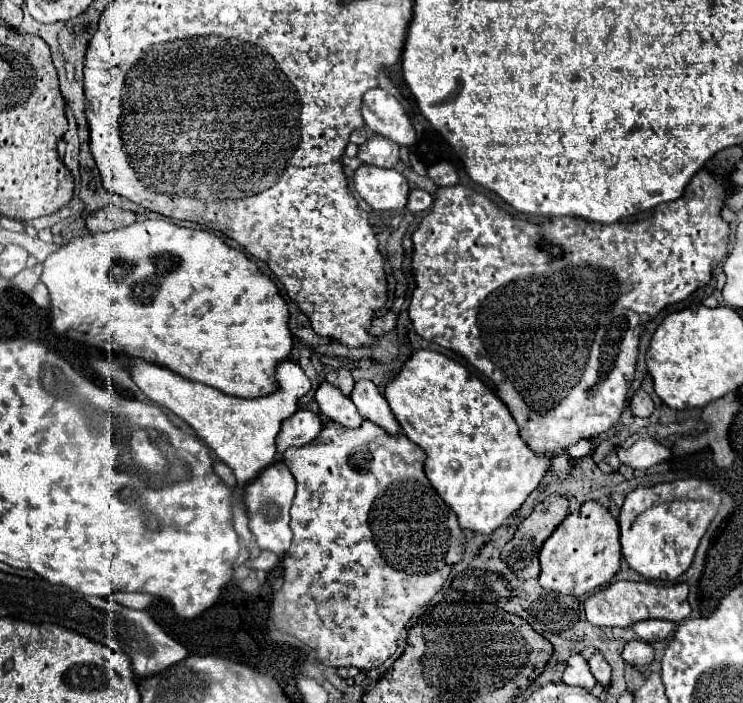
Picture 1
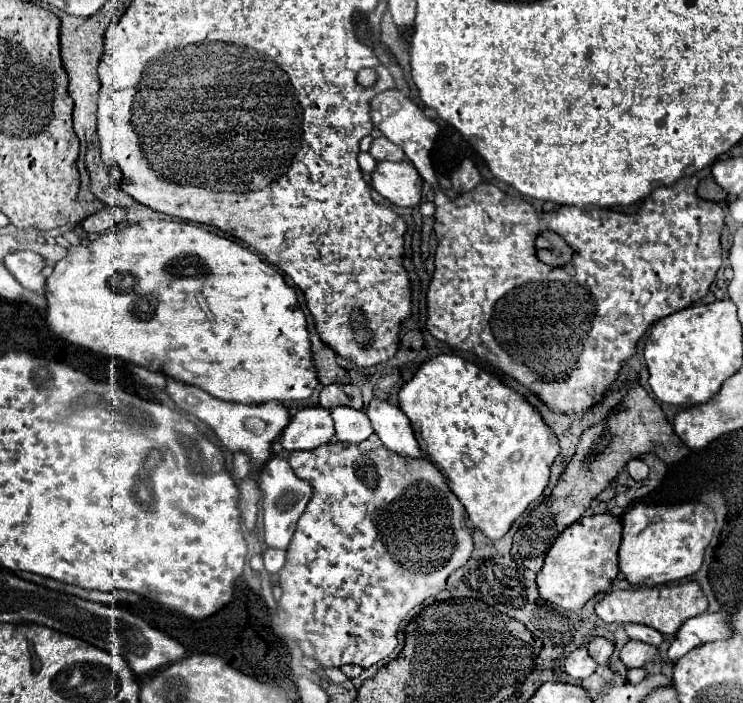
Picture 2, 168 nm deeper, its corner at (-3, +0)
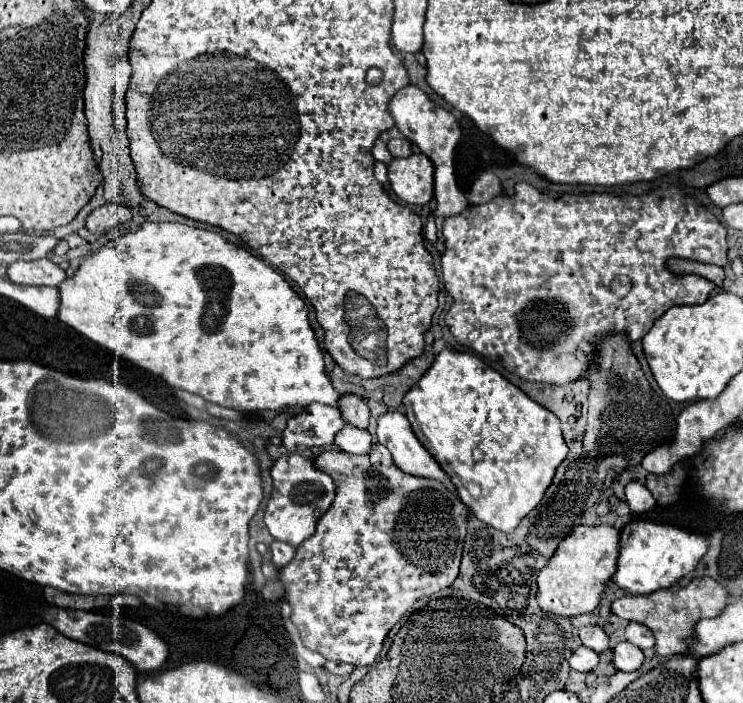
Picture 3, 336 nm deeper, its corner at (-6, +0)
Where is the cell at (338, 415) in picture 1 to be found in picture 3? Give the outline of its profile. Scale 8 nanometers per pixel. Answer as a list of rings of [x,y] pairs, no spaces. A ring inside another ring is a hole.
[[[347,423],[347,427],[343,427],[335,437],[335,445],[345,453],[363,455],[371,449],[371,433],[367,429],[359,429]]]

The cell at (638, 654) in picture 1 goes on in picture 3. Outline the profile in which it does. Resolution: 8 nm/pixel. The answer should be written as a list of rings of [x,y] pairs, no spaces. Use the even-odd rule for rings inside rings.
[[[629,641],[617,643],[613,649],[613,665],[619,671],[637,671],[643,665],[643,651]]]

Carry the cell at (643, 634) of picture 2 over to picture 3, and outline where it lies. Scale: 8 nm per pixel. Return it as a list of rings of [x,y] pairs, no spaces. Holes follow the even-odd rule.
[[[629,623],[627,625],[627,641],[637,645],[639,649],[653,649],[655,645],[655,637],[651,633],[651,629],[647,629],[645,625],[639,625],[639,623]]]

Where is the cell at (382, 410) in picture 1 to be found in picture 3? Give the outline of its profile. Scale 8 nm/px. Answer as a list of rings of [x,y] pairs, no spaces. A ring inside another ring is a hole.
[[[387,411],[387,413],[379,415],[377,439],[381,445],[385,445],[391,451],[393,461],[401,471],[405,471],[409,475],[417,475],[417,477],[437,479],[443,485],[453,489],[451,481],[447,479],[447,475],[439,467],[439,463],[435,463],[431,453],[421,447],[419,439],[415,437],[415,433],[409,425],[409,419],[403,413]]]

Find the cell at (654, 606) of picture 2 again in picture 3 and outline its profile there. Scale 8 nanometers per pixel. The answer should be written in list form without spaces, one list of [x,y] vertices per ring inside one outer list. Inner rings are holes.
[[[695,577],[687,587],[681,589],[663,589],[649,595],[625,595],[611,603],[611,613],[619,619],[637,621],[647,625],[655,635],[655,653],[659,657],[673,657],[683,653],[687,643],[685,639],[691,637],[693,625],[703,617],[715,617],[727,605],[727,591],[713,583],[711,577]]]

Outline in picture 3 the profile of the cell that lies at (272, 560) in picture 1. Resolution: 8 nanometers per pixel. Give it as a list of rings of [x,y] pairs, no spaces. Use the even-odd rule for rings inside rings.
[[[279,541],[271,543],[271,559],[277,569],[285,567],[293,559],[293,555],[295,555],[295,547],[291,547],[287,543],[279,543]]]

